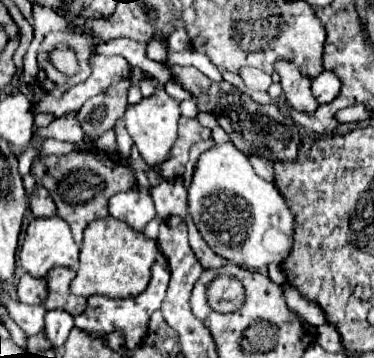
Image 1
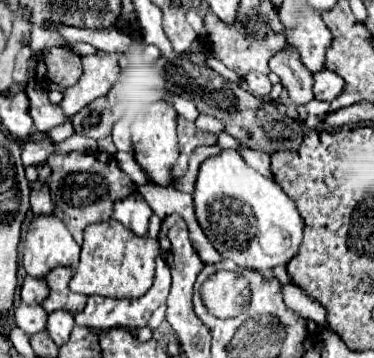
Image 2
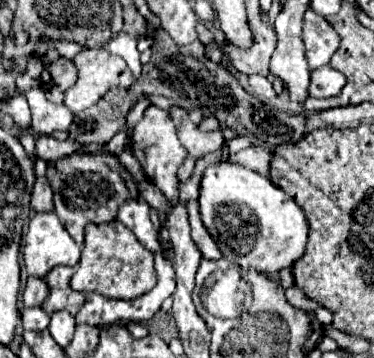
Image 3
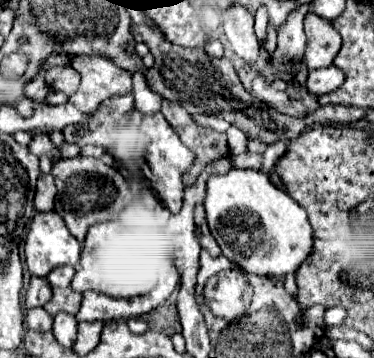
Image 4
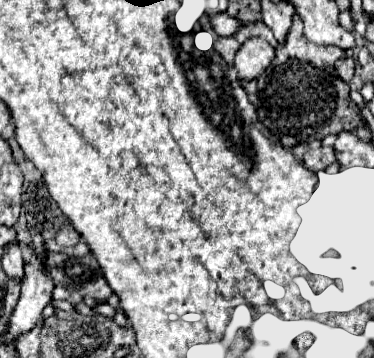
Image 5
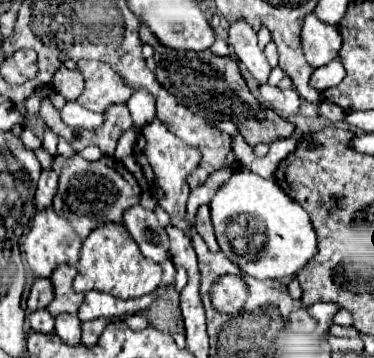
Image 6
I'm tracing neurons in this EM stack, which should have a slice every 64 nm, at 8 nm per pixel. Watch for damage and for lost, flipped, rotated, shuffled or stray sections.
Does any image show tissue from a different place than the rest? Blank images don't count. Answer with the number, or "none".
5

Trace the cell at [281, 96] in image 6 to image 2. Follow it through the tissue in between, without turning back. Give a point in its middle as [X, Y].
[260, 85]

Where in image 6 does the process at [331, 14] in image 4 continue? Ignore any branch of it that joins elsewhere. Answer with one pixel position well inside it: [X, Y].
[333, 6]

